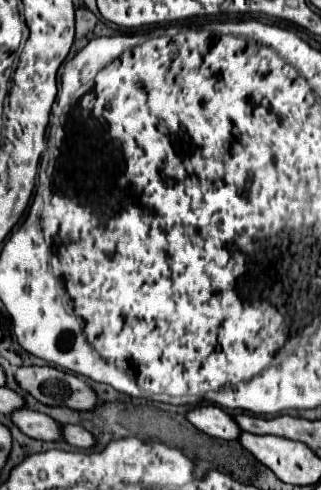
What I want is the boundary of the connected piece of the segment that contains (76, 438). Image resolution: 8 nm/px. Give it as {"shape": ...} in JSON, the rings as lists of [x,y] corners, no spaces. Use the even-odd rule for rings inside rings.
{"shape":[[[67,424],[63,426],[63,436],[67,440],[67,444],[71,446],[77,446],[77,448],[93,448],[97,444],[97,438],[87,432],[83,426],[73,426],[73,424]]]}

